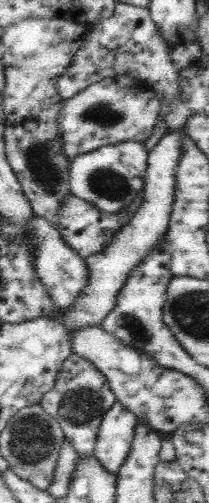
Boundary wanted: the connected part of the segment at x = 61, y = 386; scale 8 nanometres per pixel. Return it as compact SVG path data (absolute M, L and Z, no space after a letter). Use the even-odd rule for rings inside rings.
M72 353L56 375L54 388L44 393L39 406L58 422L65 439L72 444L78 456L92 456L102 418L116 402L108 380L96 369L96 365Z

